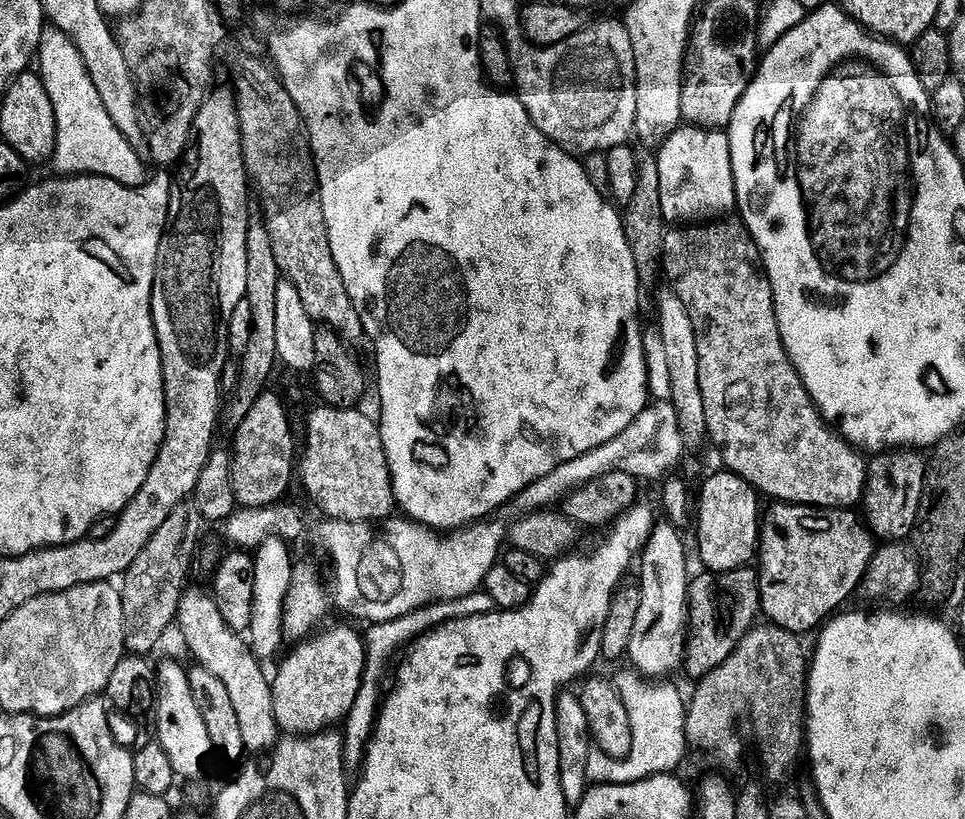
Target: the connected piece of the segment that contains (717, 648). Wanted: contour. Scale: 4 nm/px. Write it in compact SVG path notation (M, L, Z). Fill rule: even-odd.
M745 566L733 572L714 573L701 571L701 576L691 581L688 586L688 623L690 642L684 646L683 671L688 671L693 678L710 674L740 644L741 638L751 632L757 623L756 615L762 605L762 580L755 567Z

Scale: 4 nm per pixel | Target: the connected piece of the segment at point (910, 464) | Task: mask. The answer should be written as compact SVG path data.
M909 446L875 453L868 460L868 484L864 488L862 508L866 513L866 523L873 533L911 533L915 529L918 510L924 497L924 485L928 482L930 471L929 457L920 452L923 451Z

